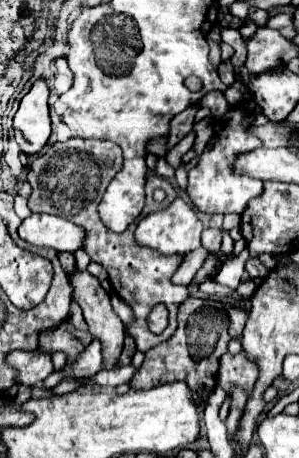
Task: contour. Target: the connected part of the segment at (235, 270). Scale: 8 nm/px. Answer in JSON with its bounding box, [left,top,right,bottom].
[214,247,249,289]

